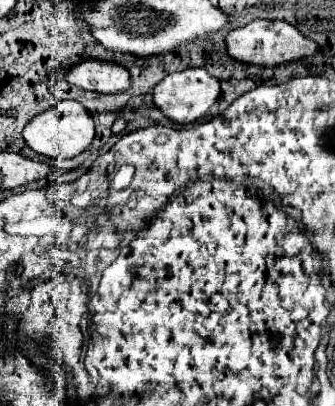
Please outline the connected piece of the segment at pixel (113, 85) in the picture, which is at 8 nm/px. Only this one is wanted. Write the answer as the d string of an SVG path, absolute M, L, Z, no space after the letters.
M87 58L79 64L75 64L71 70L63 74L63 80L69 84L81 88L81 90L93 90L99 94L115 94L129 86L129 72L115 64L115 62L103 62Z

